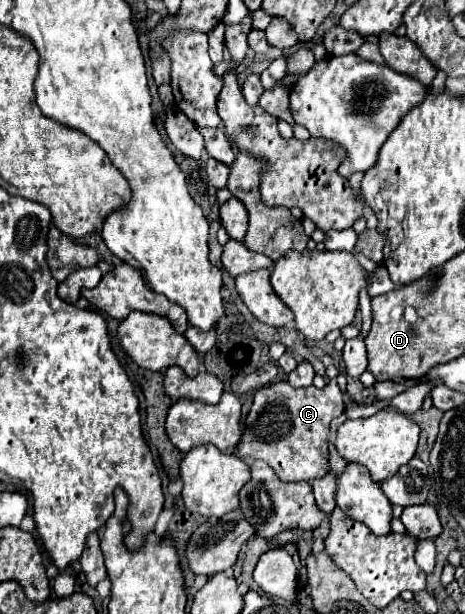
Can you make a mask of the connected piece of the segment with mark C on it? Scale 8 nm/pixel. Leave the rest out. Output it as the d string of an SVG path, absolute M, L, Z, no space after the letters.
M331 380L325 388L315 388L315 386L307 386L307 388L293 388L289 382L275 382L269 386L263 386L261 390L257 390L253 406L245 418L245 432L237 444L237 456L241 460L263 460L265 464L269 464L275 474L279 476L279 480L283 482L311 482L319 476L325 474L327 470L327 456L329 456L329 442L327 442L327 434L329 434L329 424L335 416L341 416L345 410L345 402L341 398L341 390L337 386L335 380Z

